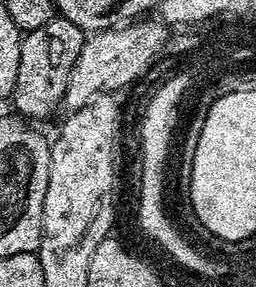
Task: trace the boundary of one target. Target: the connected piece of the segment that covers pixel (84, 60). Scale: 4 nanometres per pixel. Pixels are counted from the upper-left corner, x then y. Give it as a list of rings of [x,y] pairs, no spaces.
[[[148,16],[143,20],[133,20],[110,30],[89,33],[85,37],[82,52],[78,52],[74,68],[70,68],[70,80],[66,84],[62,103],[65,111],[82,108],[105,92],[117,92],[123,86],[138,81],[151,68],[152,61],[163,52],[164,45],[168,42],[169,30],[163,21],[153,18]]]

